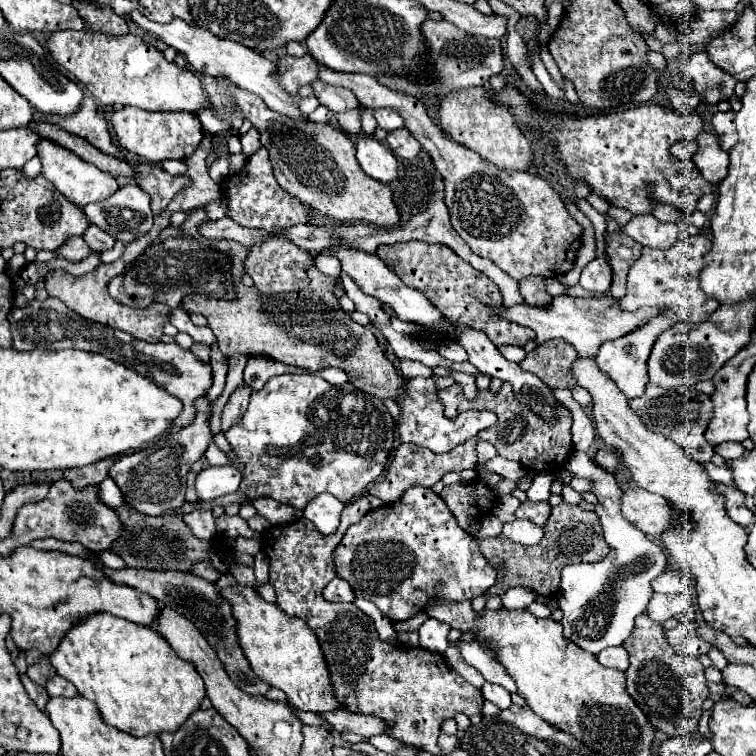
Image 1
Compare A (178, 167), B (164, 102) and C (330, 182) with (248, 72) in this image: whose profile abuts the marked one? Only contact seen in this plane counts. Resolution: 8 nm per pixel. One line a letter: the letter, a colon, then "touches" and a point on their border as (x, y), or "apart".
A: apart
B: touches (195, 71)
C: touches (268, 106)

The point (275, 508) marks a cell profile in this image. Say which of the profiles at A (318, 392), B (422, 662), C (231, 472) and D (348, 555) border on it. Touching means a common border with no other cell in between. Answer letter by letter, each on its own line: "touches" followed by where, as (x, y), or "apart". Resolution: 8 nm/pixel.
A: touches (278, 501)
B: touches (287, 523)
C: apart
D: apart

